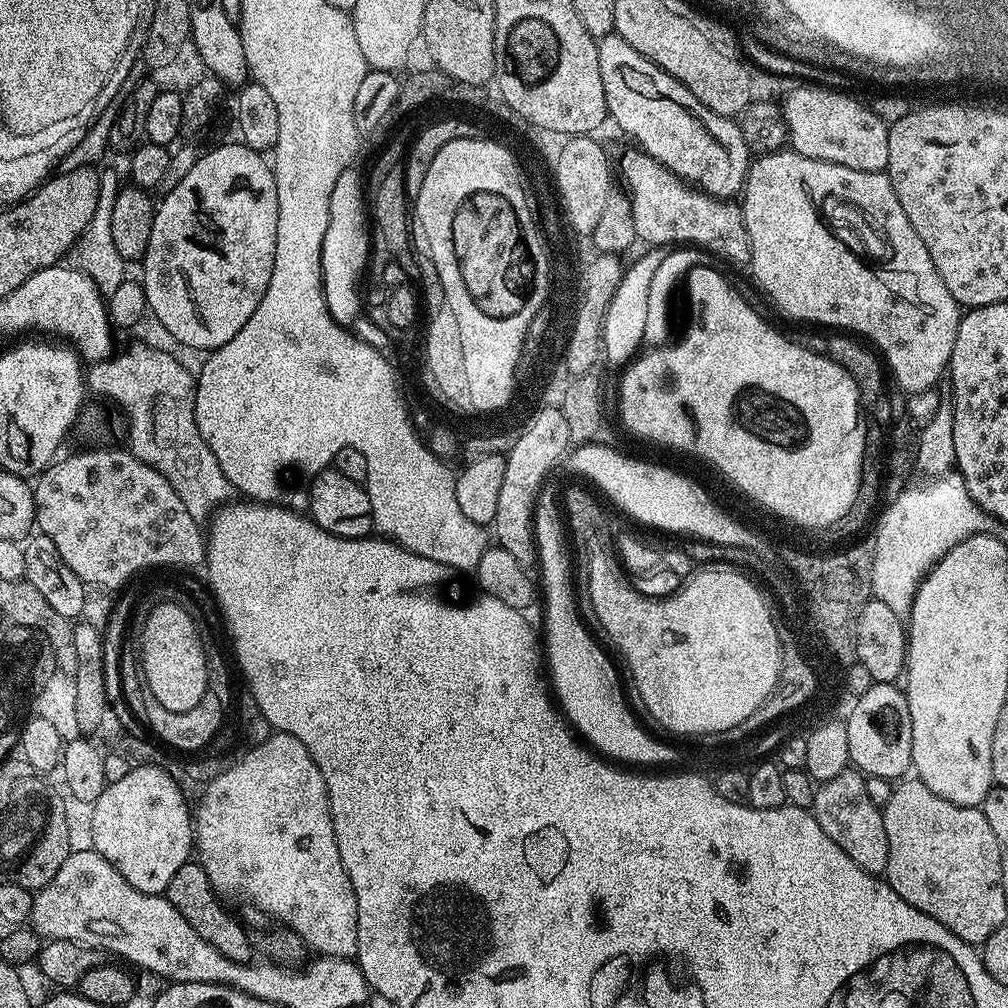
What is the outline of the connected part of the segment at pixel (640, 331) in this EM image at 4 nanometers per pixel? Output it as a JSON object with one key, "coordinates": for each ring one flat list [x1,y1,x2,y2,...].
{"coordinates":[[659,244,649,247,632,266,625,269,623,278,619,282,618,290,611,299,610,306,604,315,601,345,604,349,605,361,618,368,627,365,640,350,644,342,644,327,648,307,648,290,650,282,662,260,668,257,673,247,668,244]]}

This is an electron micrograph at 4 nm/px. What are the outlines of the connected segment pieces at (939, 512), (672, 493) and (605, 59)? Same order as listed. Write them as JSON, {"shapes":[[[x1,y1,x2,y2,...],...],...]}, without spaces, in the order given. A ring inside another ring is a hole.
{"shapes":[[[941,399,938,414,930,418,930,422,919,429,918,439,914,444,914,467,909,475,907,485,895,493,896,496,888,504,888,509,874,525,874,531,880,535,879,555,876,560,876,592,892,604,893,608,911,611,912,599,916,596,916,588,927,575,933,564,941,559,958,542,967,536,992,534,997,531,997,521,985,515,972,501,962,474,956,470,954,458,954,418,952,417,951,399]],[[589,442,573,447,567,460,578,475,593,480,618,507,642,524,654,526,665,533,671,528,686,528,718,542,748,544,752,540,744,528,718,514,718,510,694,484,670,472,658,470,652,460,638,460,618,451,619,449,608,447,604,442]],[[611,34,599,39,598,70,602,74,602,90,606,94,611,123,616,123,630,139,636,140,637,146,649,156,649,161,712,198,732,196,735,192,737,195,743,189,750,167,750,151,741,125,735,119,719,116,702,106,702,102,698,102,682,82,666,74,657,64,651,64,621,36]]]}

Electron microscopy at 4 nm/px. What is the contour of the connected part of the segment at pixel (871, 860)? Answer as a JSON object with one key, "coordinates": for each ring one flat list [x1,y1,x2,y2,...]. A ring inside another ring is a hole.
{"coordinates":[[846,770,833,780,825,781,815,789,811,811,818,826,864,872,884,874,888,870,888,843,881,805,866,794,865,777,856,770]]}

